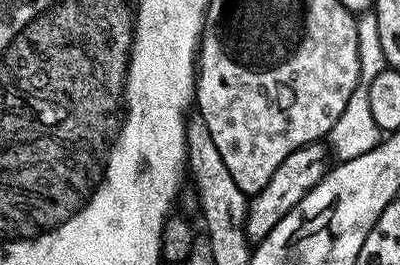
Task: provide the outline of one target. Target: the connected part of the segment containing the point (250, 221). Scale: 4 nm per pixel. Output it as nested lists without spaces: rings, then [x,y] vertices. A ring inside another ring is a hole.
[[[326,144],[306,145],[293,151],[293,155],[289,155],[285,163],[281,163],[281,167],[273,171],[269,183],[265,183],[265,187],[261,187],[261,191],[248,200],[245,219],[248,241],[252,243],[263,241],[265,235],[269,235],[269,231],[273,231],[273,227],[277,227],[277,223],[281,223],[281,219],[289,215],[289,211],[293,211],[293,207],[297,207],[297,203],[301,203],[301,199],[305,199],[305,195],[309,195],[309,191],[317,187],[317,183],[321,183],[329,168],[327,157],[329,158],[329,149]]]

